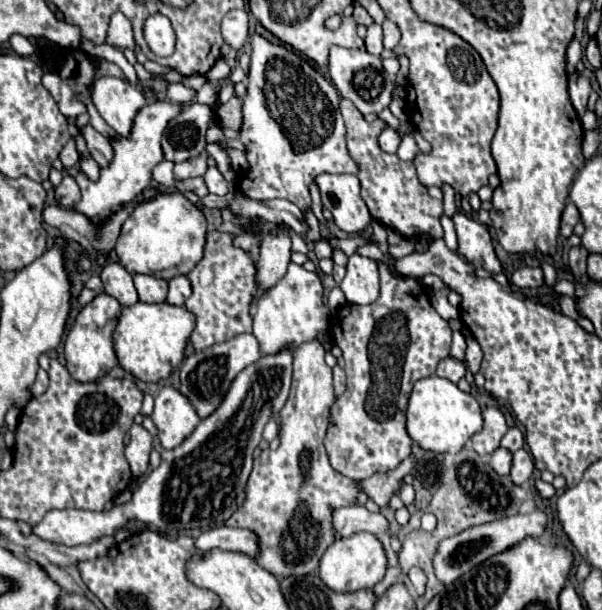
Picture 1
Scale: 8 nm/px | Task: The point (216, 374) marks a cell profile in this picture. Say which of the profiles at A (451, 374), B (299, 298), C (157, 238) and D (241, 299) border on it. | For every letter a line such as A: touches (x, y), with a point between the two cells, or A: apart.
A: apart
B: touches (258, 343)
C: apart
D: touches (223, 342)

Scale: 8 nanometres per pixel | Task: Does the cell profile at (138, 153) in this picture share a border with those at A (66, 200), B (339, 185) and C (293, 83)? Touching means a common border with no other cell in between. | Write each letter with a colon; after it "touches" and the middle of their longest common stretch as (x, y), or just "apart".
A: touches (79, 188)
B: apart
C: apart

